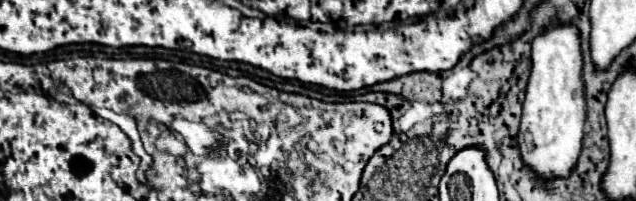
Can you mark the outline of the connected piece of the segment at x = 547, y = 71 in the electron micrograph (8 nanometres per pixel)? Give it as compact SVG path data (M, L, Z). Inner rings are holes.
M575 26L547 28L533 42L533 68L523 102L523 116L519 128L519 152L541 180L569 178L577 166L583 146L585 124L585 92L583 92L583 58L579 48L579 30Z

